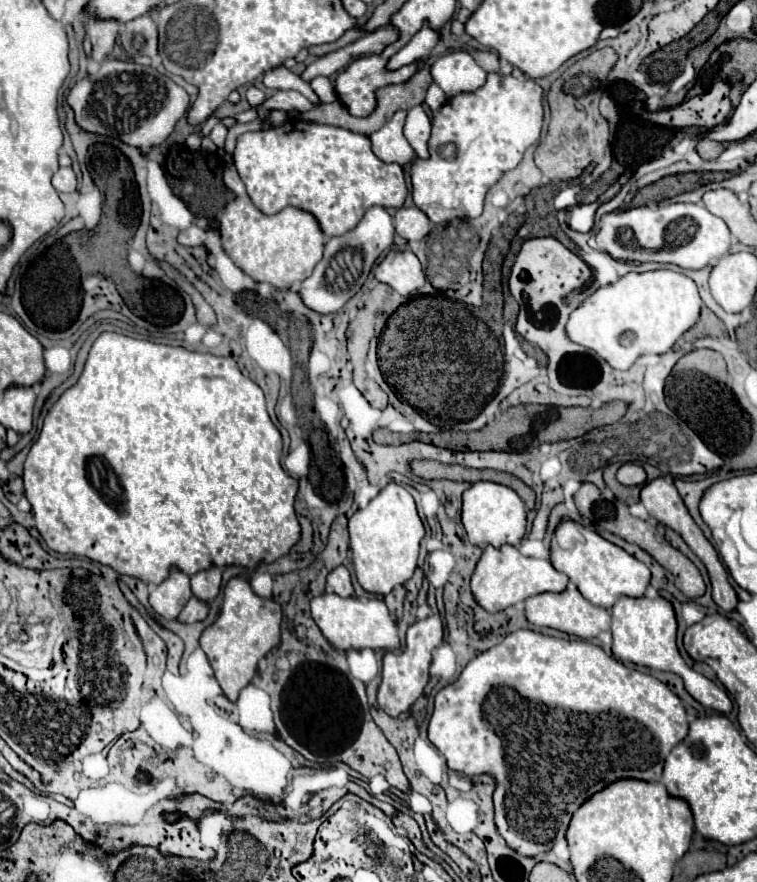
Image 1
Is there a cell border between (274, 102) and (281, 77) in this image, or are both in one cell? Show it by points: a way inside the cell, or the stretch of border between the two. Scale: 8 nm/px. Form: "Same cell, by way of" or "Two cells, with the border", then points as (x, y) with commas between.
Two cells, with the border (273, 92), (276, 90), (298, 91), (302, 93), (302, 95), (304, 95), (304, 97), (306, 97), (306, 99), (308, 99), (314, 106)

